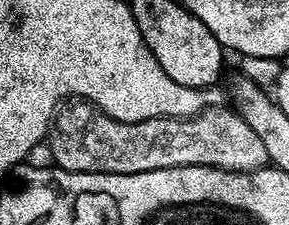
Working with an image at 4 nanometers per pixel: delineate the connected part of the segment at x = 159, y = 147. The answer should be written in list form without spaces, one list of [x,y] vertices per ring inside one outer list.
[[[75,100],[60,105],[49,126],[50,142],[50,161],[69,172],[136,174],[178,166],[259,170],[268,165],[265,143],[234,108],[226,105],[211,106],[189,118],[168,116],[150,122],[118,122],[98,106]]]

